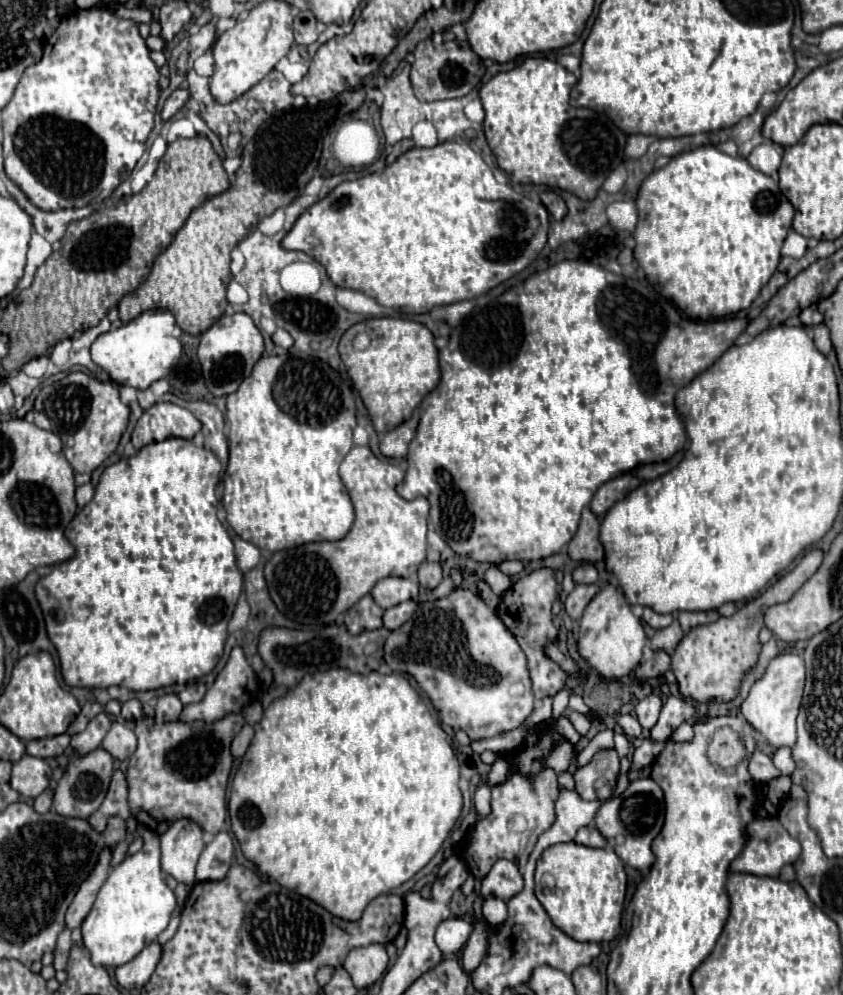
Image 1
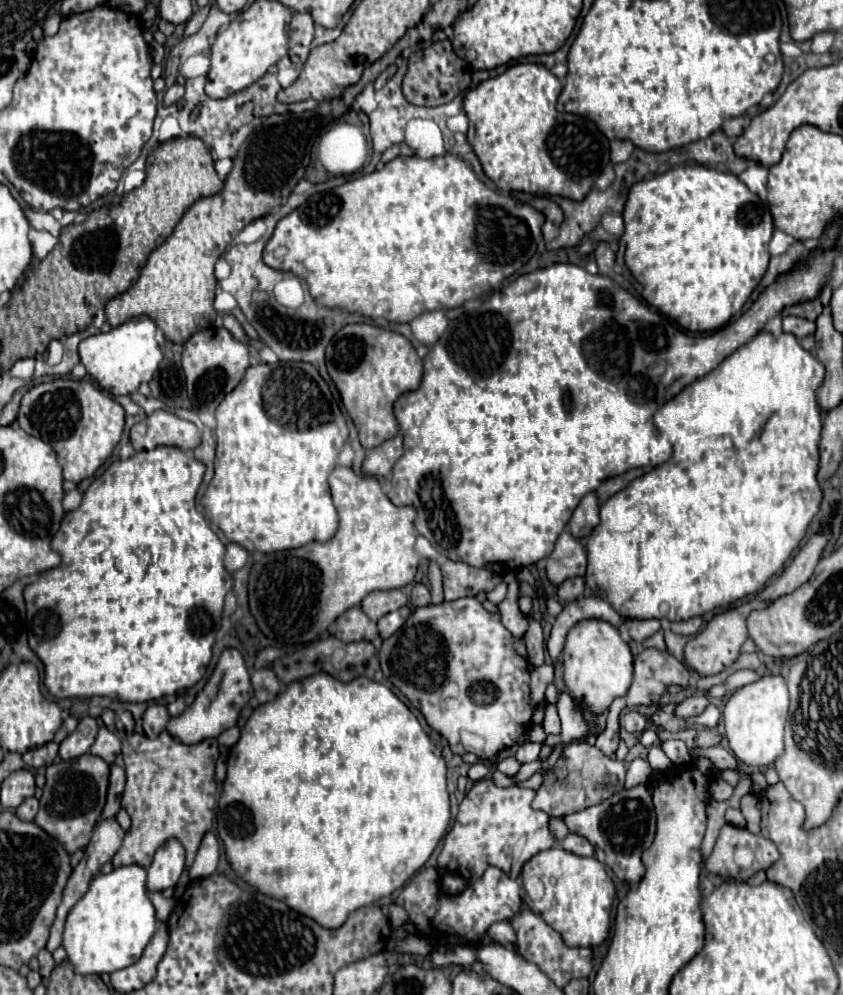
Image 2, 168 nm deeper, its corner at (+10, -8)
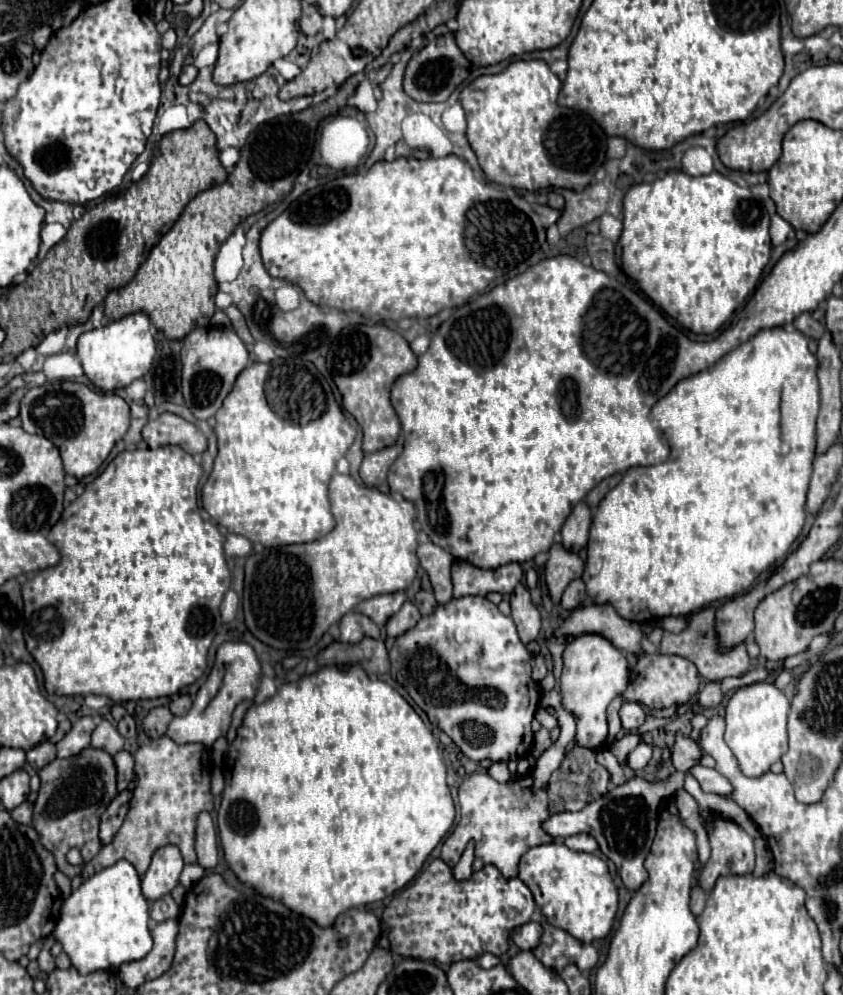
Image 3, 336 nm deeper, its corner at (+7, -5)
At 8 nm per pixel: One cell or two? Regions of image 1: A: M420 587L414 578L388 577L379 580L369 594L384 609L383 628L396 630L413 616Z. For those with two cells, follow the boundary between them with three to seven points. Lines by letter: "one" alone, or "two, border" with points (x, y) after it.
A: two, border (415, 601), (407, 600), (392, 605), (384, 611)

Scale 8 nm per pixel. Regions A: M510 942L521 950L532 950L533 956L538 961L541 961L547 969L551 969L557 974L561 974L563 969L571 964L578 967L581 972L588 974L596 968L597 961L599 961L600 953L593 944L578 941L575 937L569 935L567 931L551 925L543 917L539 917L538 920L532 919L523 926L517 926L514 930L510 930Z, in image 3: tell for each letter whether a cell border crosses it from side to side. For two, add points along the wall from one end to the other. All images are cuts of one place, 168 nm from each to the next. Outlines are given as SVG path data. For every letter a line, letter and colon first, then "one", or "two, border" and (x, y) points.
A: two, border (538, 919), (541, 934), (538, 945), (532, 950)

